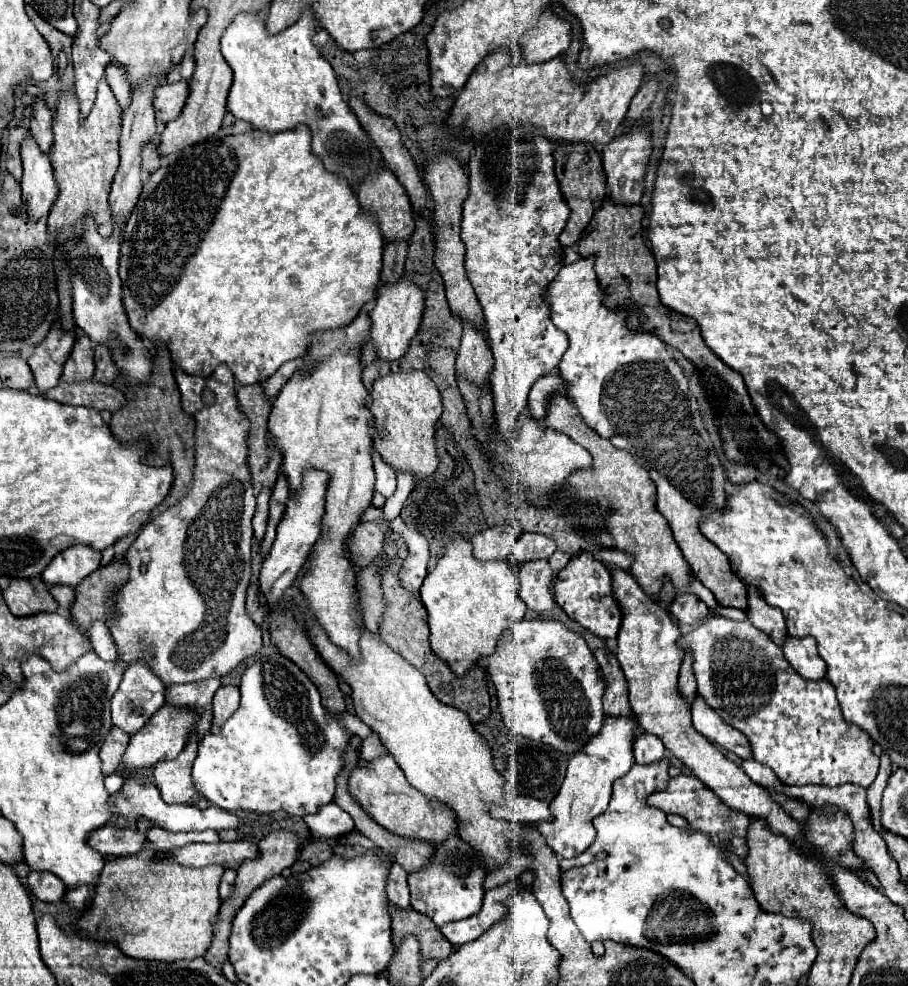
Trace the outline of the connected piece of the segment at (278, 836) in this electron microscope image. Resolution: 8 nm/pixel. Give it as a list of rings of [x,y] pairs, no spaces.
[[[279,828],[271,834],[267,834],[261,842],[259,842],[259,850],[261,850],[261,856],[253,862],[243,862],[241,868],[237,870],[237,882],[235,882],[235,888],[233,888],[233,894],[229,900],[225,900],[221,904],[221,910],[219,910],[219,916],[217,916],[217,922],[215,922],[215,934],[213,934],[213,944],[209,948],[209,952],[213,954],[213,964],[217,970],[221,970],[221,962],[227,958],[227,950],[229,950],[229,932],[231,932],[231,920],[235,918],[235,912],[243,906],[243,902],[247,900],[247,896],[259,886],[263,884],[265,880],[281,874],[283,868],[289,868],[295,864],[295,860],[299,858],[301,854],[301,848],[299,848],[299,836],[293,832],[293,830],[287,830],[287,828]]]

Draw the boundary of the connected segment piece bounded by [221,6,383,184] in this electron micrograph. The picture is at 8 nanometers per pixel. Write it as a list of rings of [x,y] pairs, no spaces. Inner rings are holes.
[[[309,6],[301,12],[299,20],[293,26],[273,36],[267,32],[267,24],[259,12],[241,12],[239,16],[235,16],[235,20],[221,38],[221,54],[233,70],[233,86],[229,90],[227,110],[235,118],[247,120],[253,128],[267,130],[271,134],[281,130],[291,130],[295,128],[295,124],[309,126],[313,134],[313,152],[323,160],[325,168],[345,176],[349,184],[355,184],[369,172],[383,168],[383,160],[379,156],[379,150],[375,150],[373,142],[359,126],[355,114],[349,110],[347,102],[343,102],[335,72],[313,42],[315,32],[317,32],[317,20]]]

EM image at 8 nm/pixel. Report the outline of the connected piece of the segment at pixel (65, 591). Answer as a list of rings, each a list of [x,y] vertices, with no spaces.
[[[53,586],[51,588],[51,596],[57,600],[59,608],[63,608],[63,610],[69,612],[71,604],[75,600],[75,590],[71,586]]]

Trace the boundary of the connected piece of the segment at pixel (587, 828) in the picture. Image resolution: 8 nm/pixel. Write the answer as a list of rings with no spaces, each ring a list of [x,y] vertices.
[[[609,716],[603,718],[601,732],[597,732],[587,746],[583,746],[579,752],[569,756],[569,766],[567,774],[563,780],[563,786],[559,794],[553,798],[549,804],[553,820],[548,822],[533,823],[533,827],[545,837],[551,850],[561,856],[561,858],[573,858],[579,856],[583,850],[587,850],[593,840],[595,840],[595,828],[593,828],[593,818],[603,814],[609,798],[611,798],[611,786],[617,778],[627,774],[631,766],[635,764],[633,760],[633,740],[635,740],[635,716],[633,720],[627,720],[627,716],[619,716],[619,720],[611,720]]]

